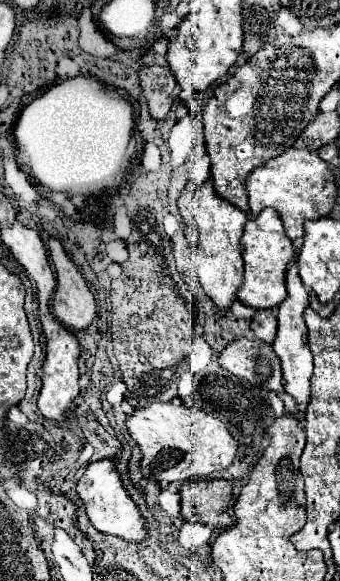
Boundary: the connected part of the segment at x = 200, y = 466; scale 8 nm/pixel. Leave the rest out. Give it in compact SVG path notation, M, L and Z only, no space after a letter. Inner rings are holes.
M152 403L144 409L136 409L126 427L142 449L142 473L154 481L186 481L190 477L204 477L214 471L222 471L232 465L238 443L226 429L226 425L194 407Z

